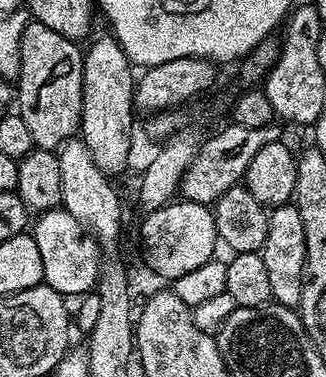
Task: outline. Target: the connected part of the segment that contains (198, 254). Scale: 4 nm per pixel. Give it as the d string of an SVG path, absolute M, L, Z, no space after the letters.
M182 201L154 209L147 216L141 226L145 262L153 273L167 279L167 282L174 282L214 257L215 244L217 248L219 239L215 215L208 205Z

